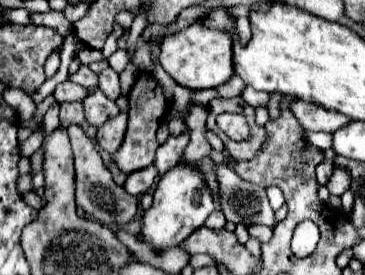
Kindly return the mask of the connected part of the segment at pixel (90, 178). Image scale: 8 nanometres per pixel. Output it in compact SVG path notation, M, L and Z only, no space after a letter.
M80 126L68 128L70 142L74 146L74 164L76 164L76 206L84 208L86 216L98 220L106 226L124 226L128 224L138 212L138 198L130 196L122 186L114 184L108 168L102 164L100 154L96 152L90 138L84 134Z

